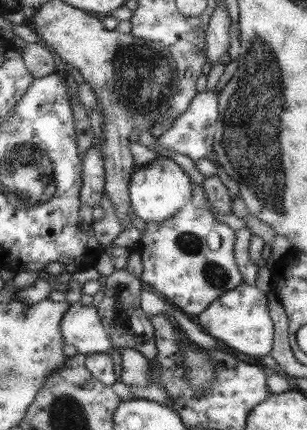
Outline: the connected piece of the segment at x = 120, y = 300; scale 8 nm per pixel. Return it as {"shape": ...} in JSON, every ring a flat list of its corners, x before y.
{"shape":[[123,268,114,270,110,275,103,277,101,283,104,288,102,300,97,306,98,315,106,335,109,335,112,347,116,349,127,347,141,352,146,359,153,358,156,355,153,327,149,322,149,316,140,309,138,303,142,287,140,279,134,278]]}

